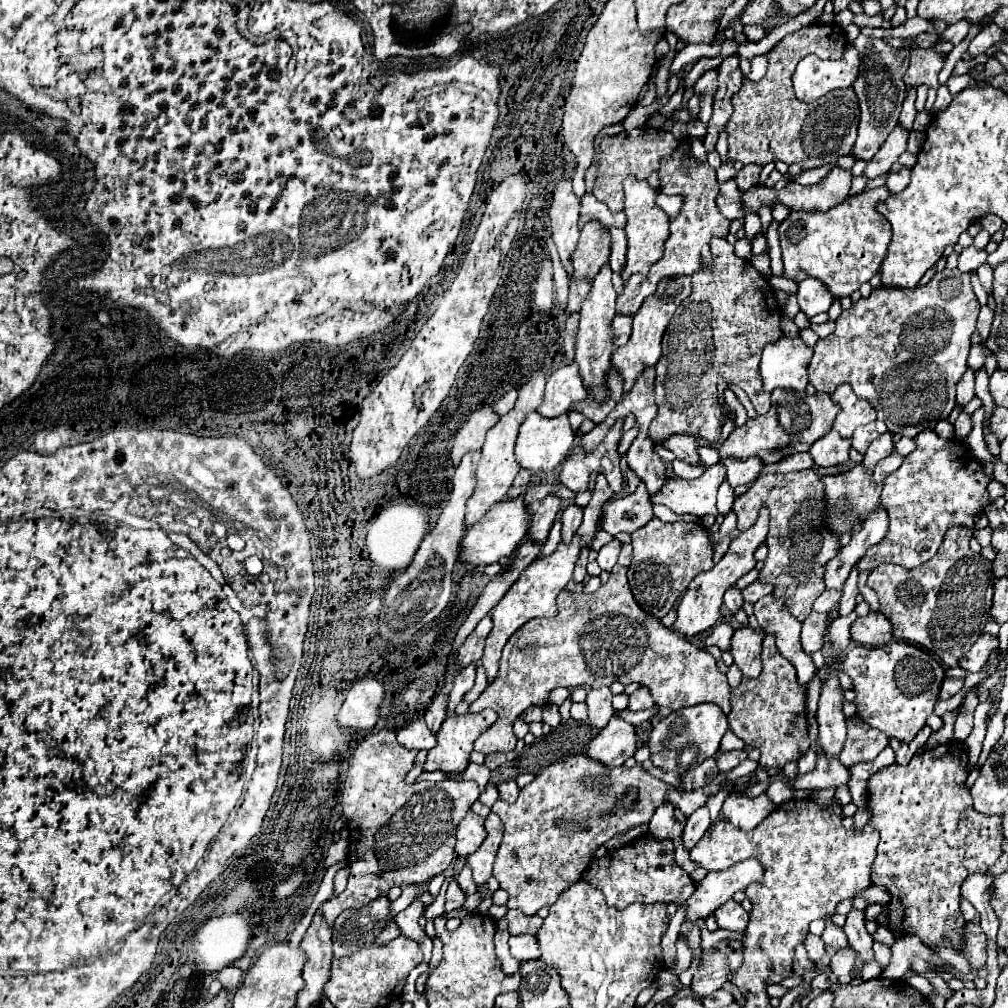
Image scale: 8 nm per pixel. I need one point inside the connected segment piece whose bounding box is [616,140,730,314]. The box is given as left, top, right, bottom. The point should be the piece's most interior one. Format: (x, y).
(688, 249)

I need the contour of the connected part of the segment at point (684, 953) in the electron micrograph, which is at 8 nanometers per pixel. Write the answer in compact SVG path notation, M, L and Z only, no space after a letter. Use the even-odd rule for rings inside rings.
M678 938L676 948L678 948L678 954L676 954L676 974L680 974L680 972L688 970L690 960L692 960L692 952L690 952L688 942L684 938Z

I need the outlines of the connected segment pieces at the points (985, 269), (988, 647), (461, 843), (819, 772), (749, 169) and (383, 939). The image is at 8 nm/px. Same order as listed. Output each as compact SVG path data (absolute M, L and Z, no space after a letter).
M982 264L978 268L978 278L980 278L984 290L990 294L992 292L992 282L994 282L994 272L992 272L992 268L988 264Z
M982 634L976 644L960 658L960 666L970 670L970 672L978 672L982 668L982 664L990 658L990 654L994 652L994 648L998 648L998 636L992 634Z
M468 812L456 830L456 854L470 856L472 852L478 850L478 846L484 842L484 838L486 838L484 820L478 814Z
M818 746L818 764L812 772L798 776L792 782L792 788L810 788L810 790L820 790L820 788L848 788L850 786L850 770L842 766L838 760L836 762L824 762L824 754L820 754Z
M748 164L748 166L744 166L744 168L736 174L736 182L738 182L740 190L748 190L748 188L756 186L758 176L760 176L760 170L762 170L762 166L758 166L758 164Z
M390 922L388 926L386 926L386 930L384 930L384 934L380 934L380 938L376 938L376 942L374 944L386 944L386 942L390 942L392 938L396 938L396 936L400 936L400 928L396 926L396 922Z

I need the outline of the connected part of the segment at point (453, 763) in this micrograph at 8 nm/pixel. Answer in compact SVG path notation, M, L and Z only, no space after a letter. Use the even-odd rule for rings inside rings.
M486 708L482 712L468 712L468 714L452 714L446 716L446 720L442 722L440 730L438 730L438 744L428 752L426 758L426 766L424 770L432 772L432 770L442 770L442 772L464 772L464 768L468 766L468 758L470 752L474 748L474 740L476 730L482 728L482 732L486 732L494 722L498 720L496 710Z

